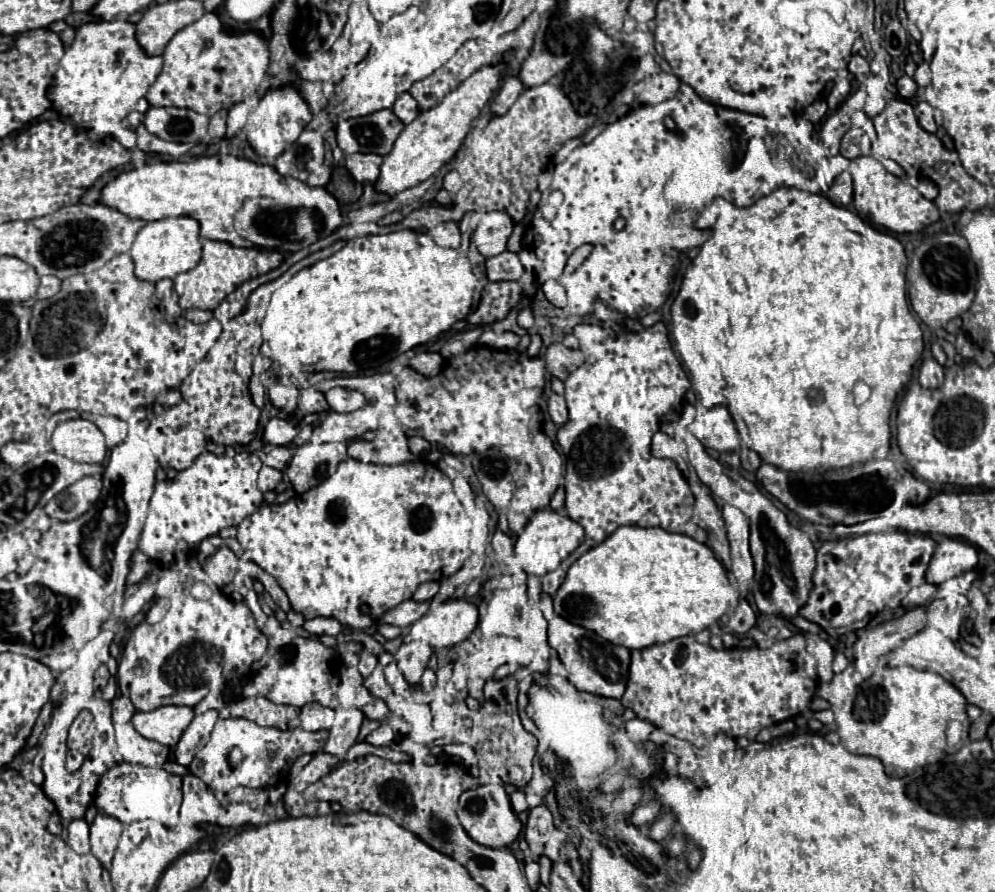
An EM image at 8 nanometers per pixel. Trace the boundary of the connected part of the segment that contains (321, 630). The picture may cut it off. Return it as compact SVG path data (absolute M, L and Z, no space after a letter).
M328 617L308 619L302 627L312 635L330 635L330 637L338 637L344 629L336 619L328 619Z

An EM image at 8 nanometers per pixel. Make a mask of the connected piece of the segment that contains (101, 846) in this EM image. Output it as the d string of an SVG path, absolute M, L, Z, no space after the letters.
M98 815L96 821L90 825L90 843L92 853L98 857L98 861L108 869L112 863L112 855L116 851L118 839L122 833L122 823L114 821L114 817Z

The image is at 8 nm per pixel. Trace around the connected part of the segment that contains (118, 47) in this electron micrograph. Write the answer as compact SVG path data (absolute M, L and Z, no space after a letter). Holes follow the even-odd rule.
M88 21L78 27L74 43L66 49L56 71L50 99L62 115L84 113L88 119L102 115L124 119L134 103L146 95L162 69L160 55L148 55L136 39L136 25L130 21ZM62 105L70 105L66 111Z

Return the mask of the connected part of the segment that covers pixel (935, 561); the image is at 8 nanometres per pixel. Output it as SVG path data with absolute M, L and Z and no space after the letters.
M942 539L928 565L928 581L942 583L978 565L978 551L958 539Z

